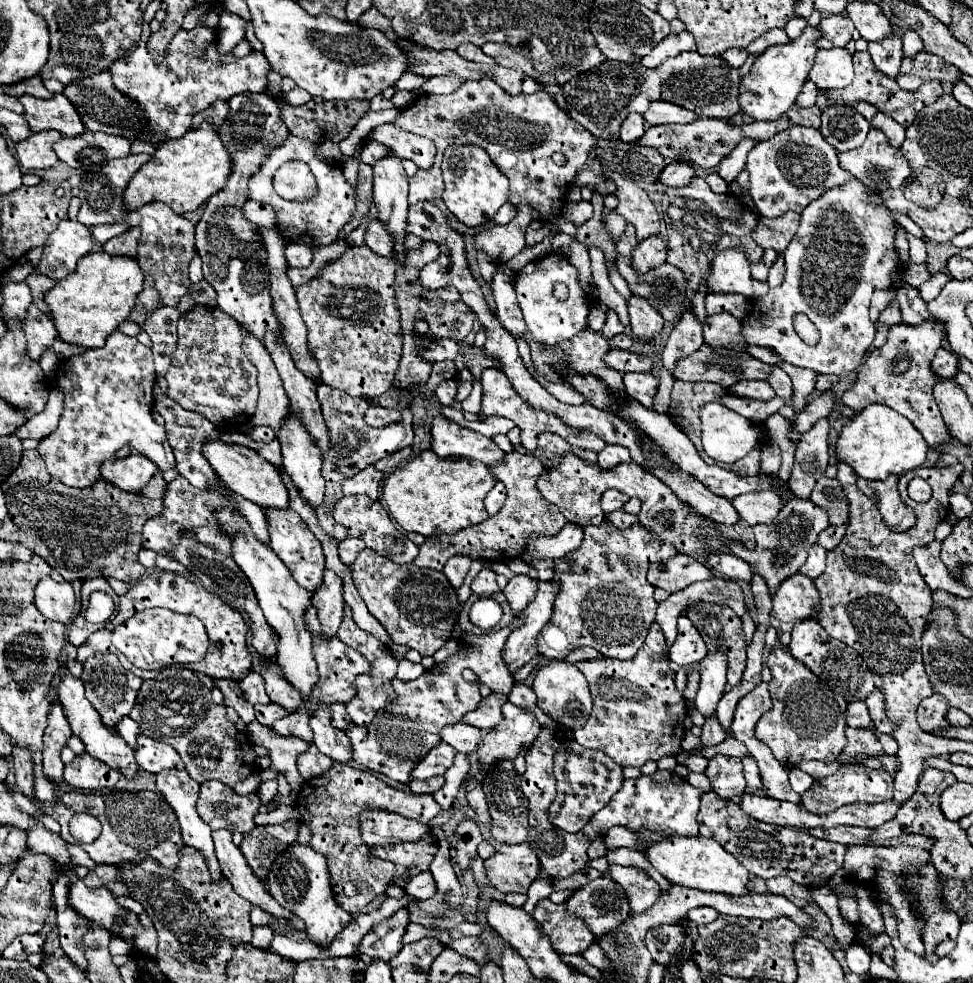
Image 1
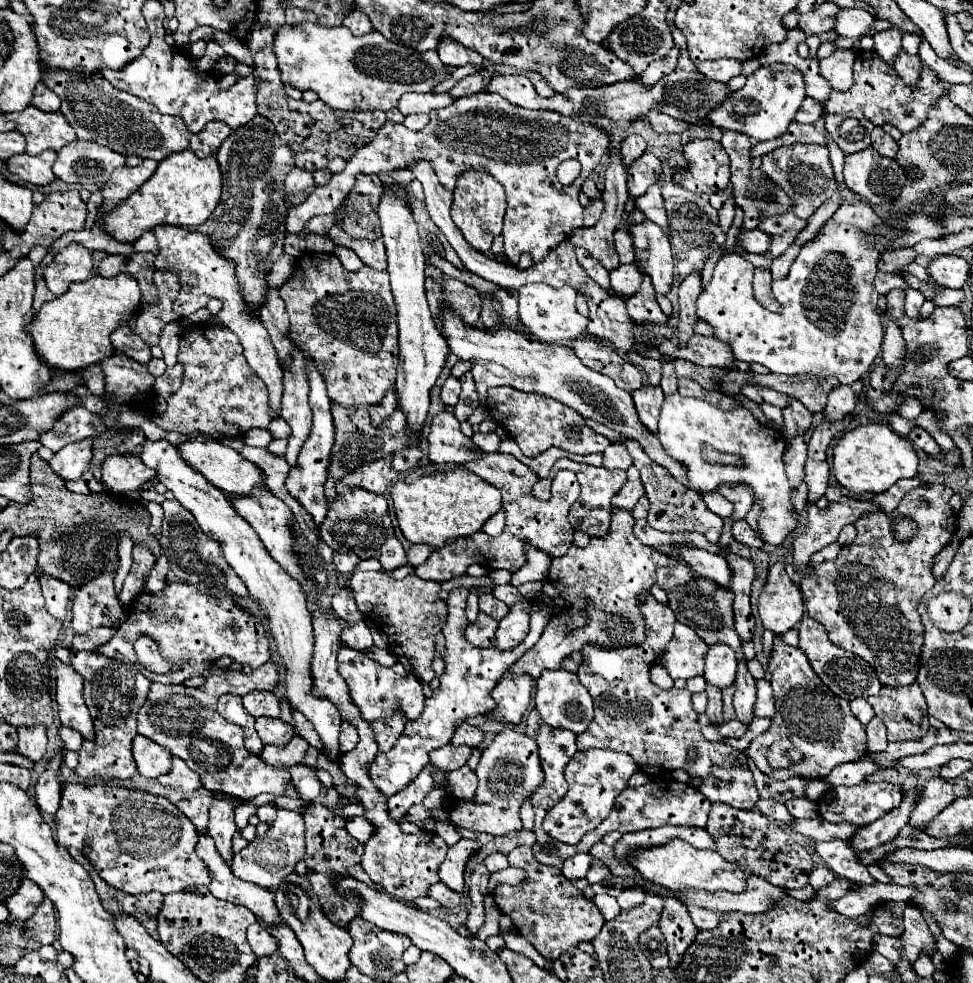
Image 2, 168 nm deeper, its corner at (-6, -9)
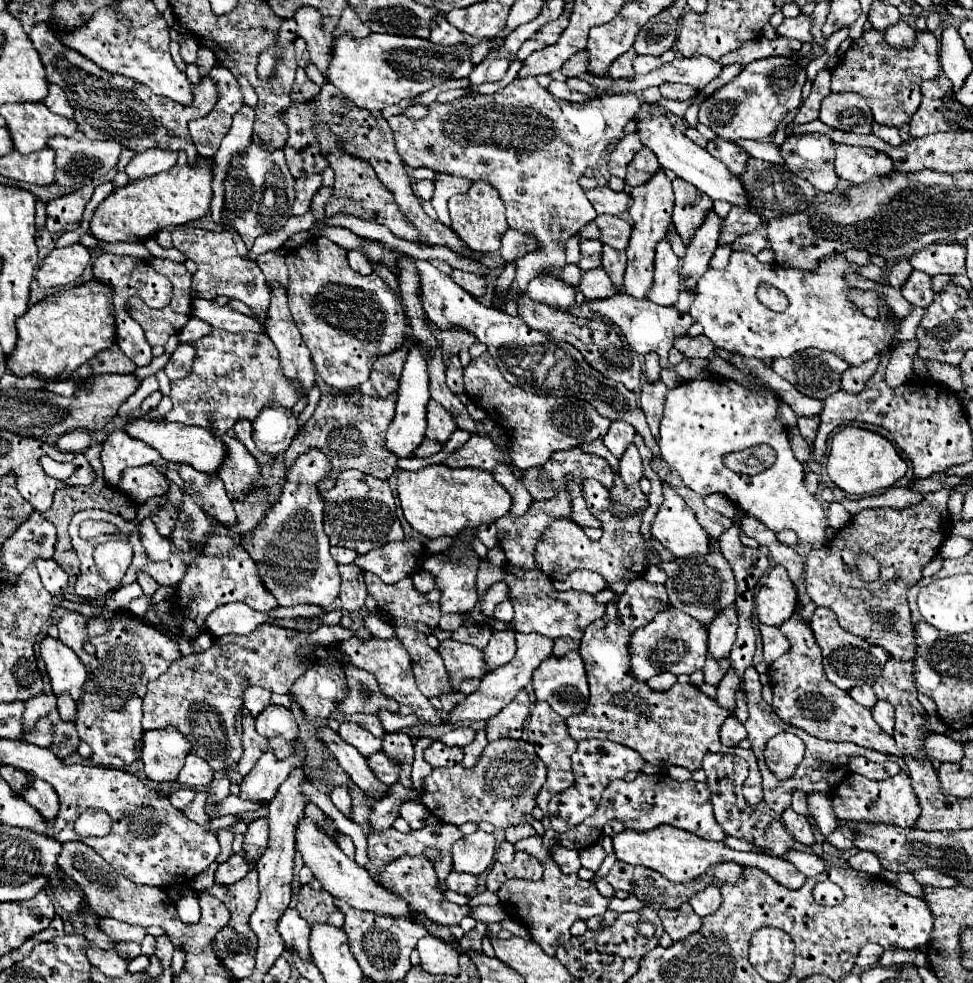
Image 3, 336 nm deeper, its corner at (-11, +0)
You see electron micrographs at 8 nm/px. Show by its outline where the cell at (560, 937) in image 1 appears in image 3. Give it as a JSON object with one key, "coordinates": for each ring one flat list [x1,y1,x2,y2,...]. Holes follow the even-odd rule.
{"coordinates":[[539,835,521,839,515,845,515,849,535,855,539,863,543,865,545,873,539,881,517,881,517,879,505,881,501,889,497,891,501,907,507,911,511,919,523,923,529,929,533,941,537,941,547,955,555,955,555,949,571,939,571,933,569,933,571,925,577,919,589,919,593,915,603,915,607,911,609,901,597,891,593,881,583,881,577,875,563,875,559,867,551,861]]}

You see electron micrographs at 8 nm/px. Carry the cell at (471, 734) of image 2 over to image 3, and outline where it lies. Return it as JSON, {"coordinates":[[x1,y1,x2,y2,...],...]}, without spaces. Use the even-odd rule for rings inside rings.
{"coordinates":[[459,725,459,727,453,727,451,731,447,731,441,741,445,745,451,745,451,747,465,747,469,745,471,741,475,739,475,731,471,727,465,727,465,725]]}

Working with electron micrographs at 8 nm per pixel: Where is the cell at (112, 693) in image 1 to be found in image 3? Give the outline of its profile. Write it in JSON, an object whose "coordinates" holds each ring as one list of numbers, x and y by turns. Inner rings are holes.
{"coordinates":[[101,611,99,619,109,621,109,631,99,637,91,637,97,647,95,655,83,651,83,641,87,639,89,619,81,613,65,613,59,619,59,639,71,647,87,669,87,681,83,685,83,697,77,703,75,727,79,737,91,745,91,761,99,767,123,769,135,761,135,743,143,737,141,727,141,703,145,687,149,681,163,675,169,665,181,657,175,641,167,641,163,633,147,625,145,619,133,615,131,611]]}

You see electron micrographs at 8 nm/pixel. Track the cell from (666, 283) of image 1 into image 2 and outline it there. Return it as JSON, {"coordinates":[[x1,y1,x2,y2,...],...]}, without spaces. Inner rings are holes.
{"coordinates":[[618,228,614,232,614,244,616,244,618,256,620,256,620,264,634,262,634,244,632,244,630,234,624,228]]}

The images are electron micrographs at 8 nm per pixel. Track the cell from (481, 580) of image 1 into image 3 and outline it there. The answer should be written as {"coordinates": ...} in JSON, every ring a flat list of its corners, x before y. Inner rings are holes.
{"coordinates":[[511,601,499,603,499,605,495,607,495,617,497,617,499,621,511,623,511,621,513,621,513,605,511,605]]}

